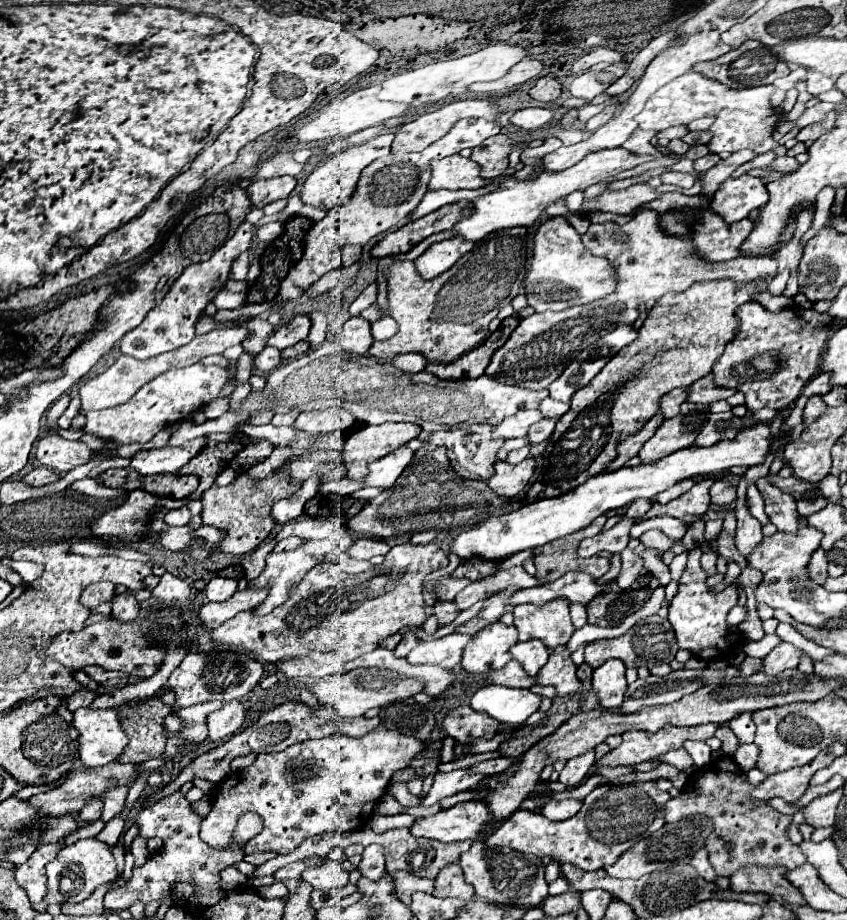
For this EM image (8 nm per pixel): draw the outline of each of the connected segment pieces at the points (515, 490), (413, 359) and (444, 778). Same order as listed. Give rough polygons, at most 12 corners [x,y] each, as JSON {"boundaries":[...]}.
{"boundaries":[[[536,459],[494,463],[488,487],[502,497],[524,491]],[[400,353],[388,365],[418,373],[426,367],[420,353]],[[466,769],[438,773],[422,805],[430,807],[444,797],[478,785],[482,775]]]}

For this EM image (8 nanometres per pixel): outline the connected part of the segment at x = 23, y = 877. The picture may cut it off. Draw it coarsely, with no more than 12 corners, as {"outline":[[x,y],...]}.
{"outline":[[41,844],[16,867],[16,881],[32,903],[46,897],[44,865],[59,844]]}

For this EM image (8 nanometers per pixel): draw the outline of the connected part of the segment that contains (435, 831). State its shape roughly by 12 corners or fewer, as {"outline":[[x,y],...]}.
{"outline":[[464,801],[416,819],[414,837],[454,843],[480,837],[490,809]]}

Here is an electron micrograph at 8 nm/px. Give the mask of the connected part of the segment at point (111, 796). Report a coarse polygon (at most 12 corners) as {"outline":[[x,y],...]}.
{"outline":[[128,787],[108,789],[102,821],[110,821],[126,805]]}

